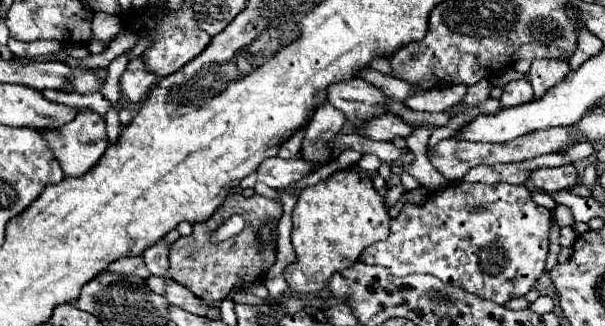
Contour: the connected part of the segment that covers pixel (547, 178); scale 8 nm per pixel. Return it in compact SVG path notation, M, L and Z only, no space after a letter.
M573 165L539 167L529 173L529 181L533 181L535 187L545 189L547 193L555 193L561 189L571 189L577 183L577 169Z

